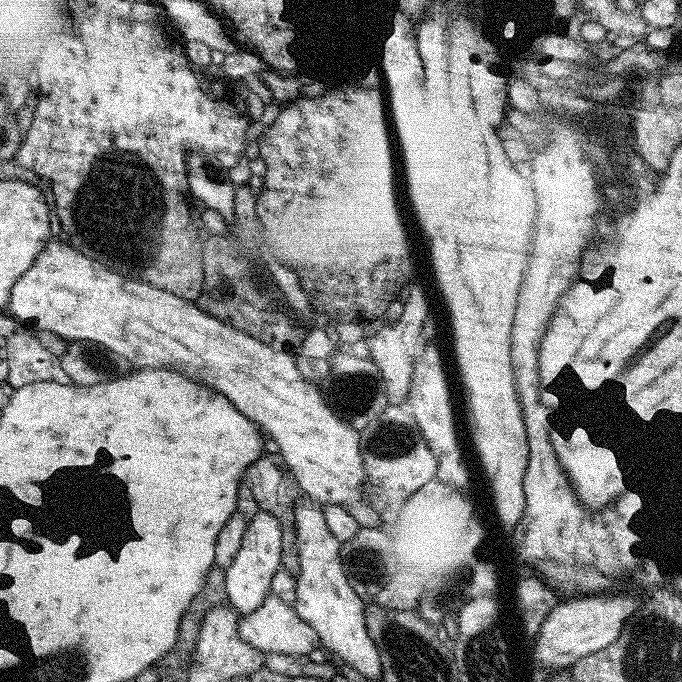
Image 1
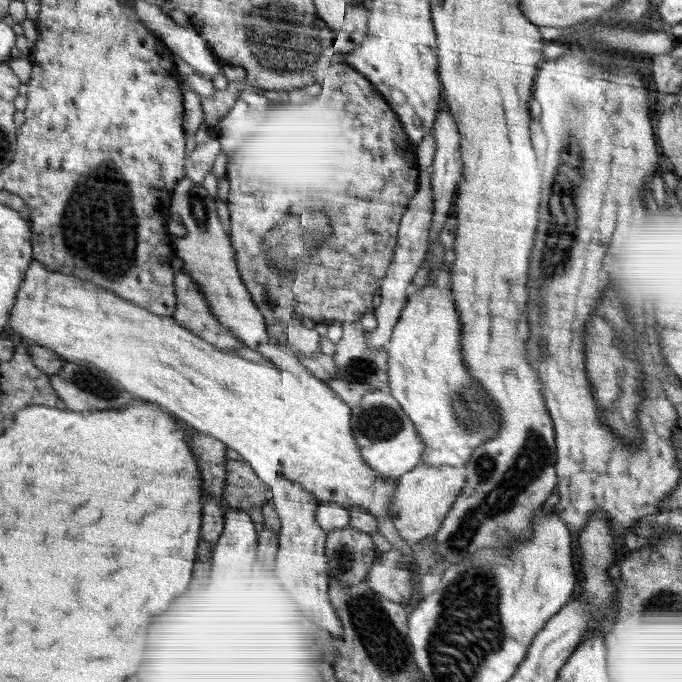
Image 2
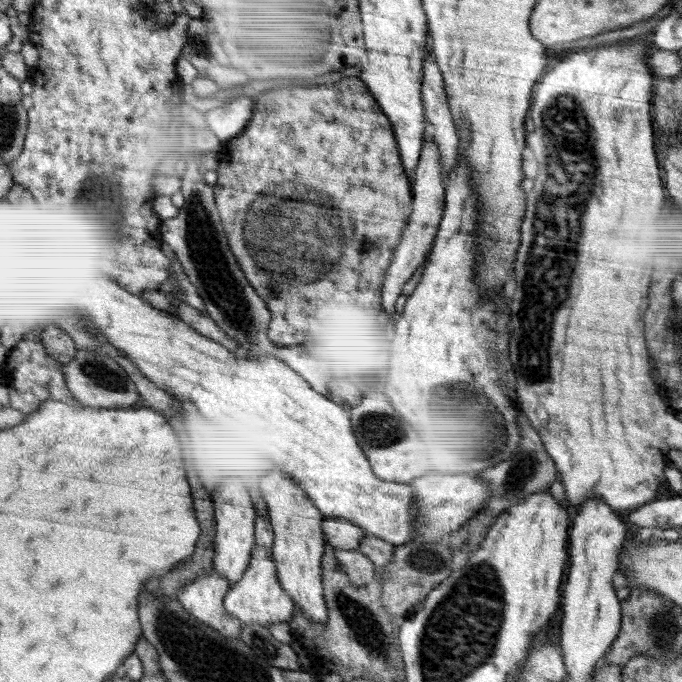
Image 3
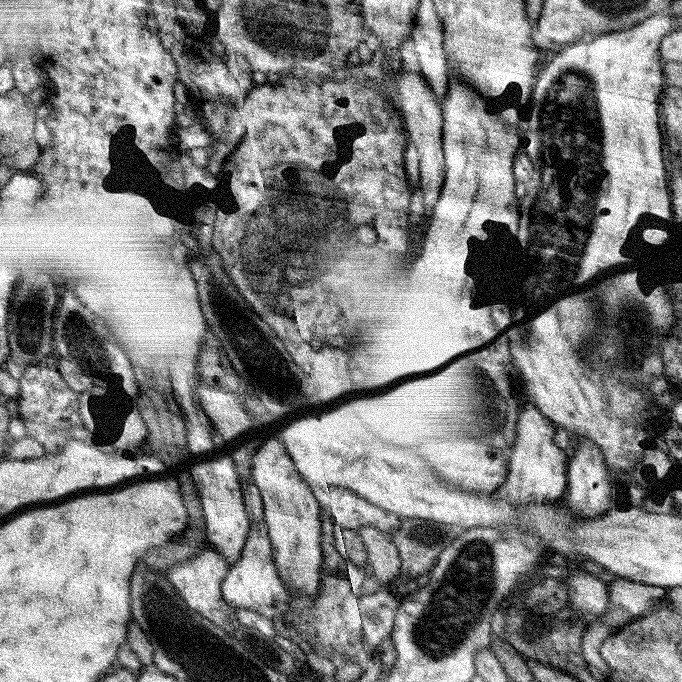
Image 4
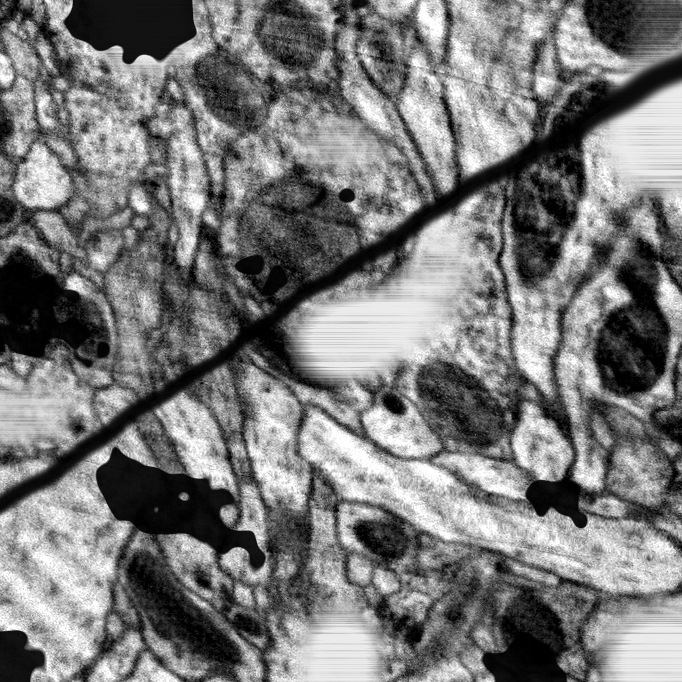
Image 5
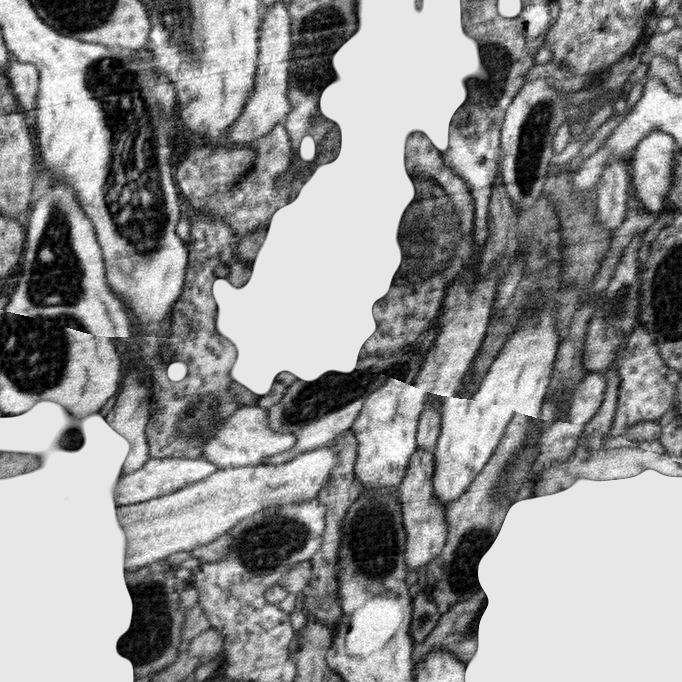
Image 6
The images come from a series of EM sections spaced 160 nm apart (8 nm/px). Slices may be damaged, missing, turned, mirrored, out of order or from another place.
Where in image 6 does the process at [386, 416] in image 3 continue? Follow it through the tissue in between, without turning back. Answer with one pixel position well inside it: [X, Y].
[244, 440]

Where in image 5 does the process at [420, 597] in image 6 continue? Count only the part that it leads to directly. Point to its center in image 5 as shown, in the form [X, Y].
[251, 626]

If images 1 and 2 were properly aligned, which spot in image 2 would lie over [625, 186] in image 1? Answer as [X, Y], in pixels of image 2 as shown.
[643, 169]

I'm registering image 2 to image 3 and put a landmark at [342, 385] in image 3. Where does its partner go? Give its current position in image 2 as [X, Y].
[345, 371]

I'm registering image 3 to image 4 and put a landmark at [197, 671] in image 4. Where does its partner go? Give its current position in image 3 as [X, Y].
[198, 665]

